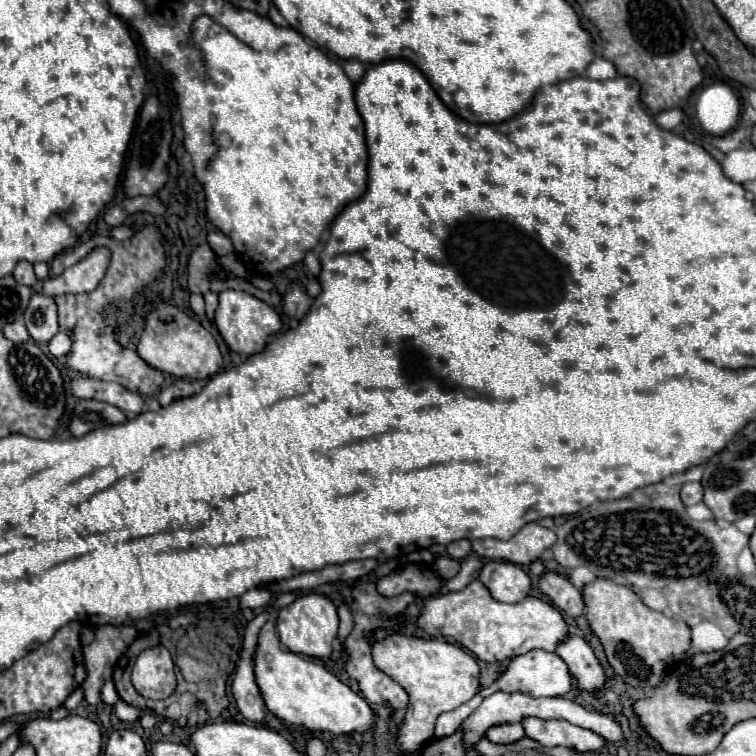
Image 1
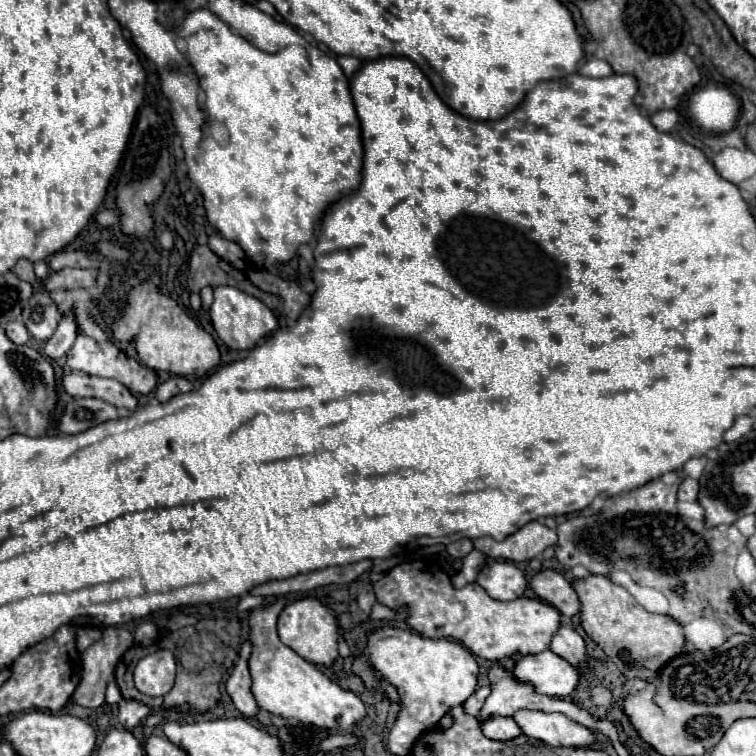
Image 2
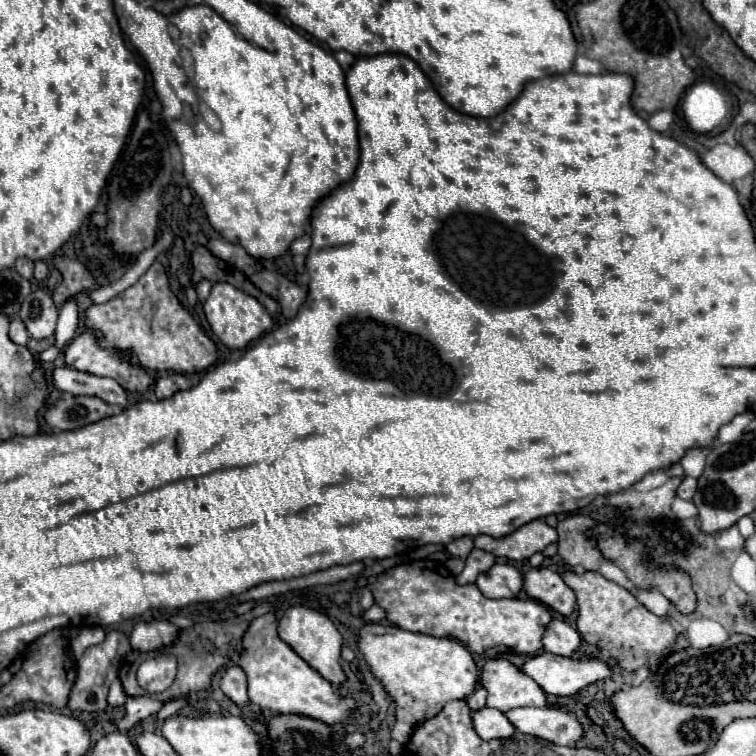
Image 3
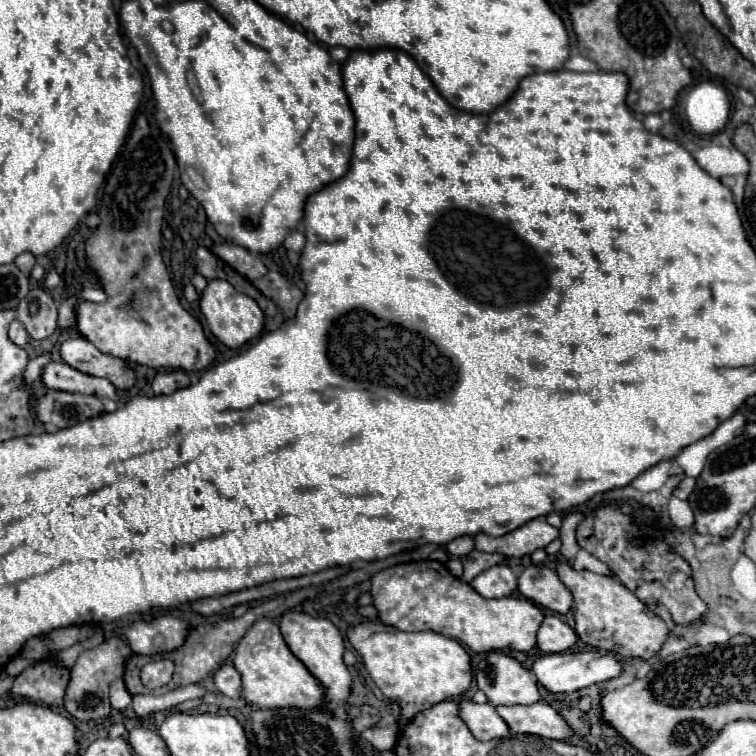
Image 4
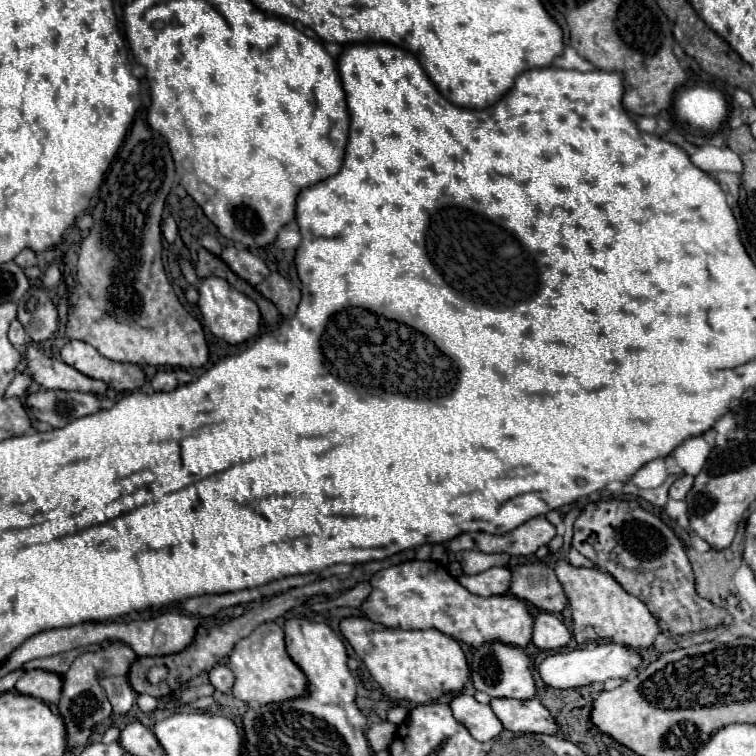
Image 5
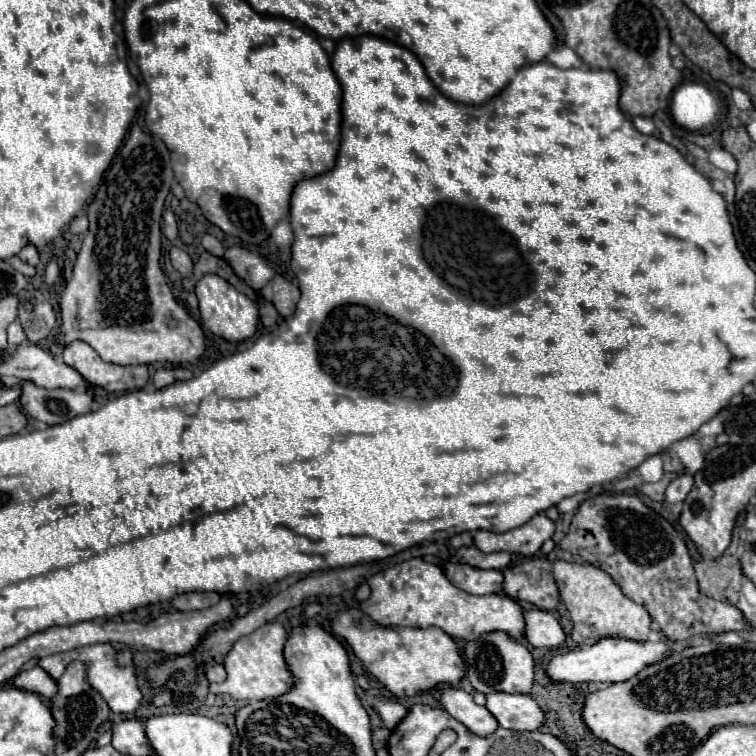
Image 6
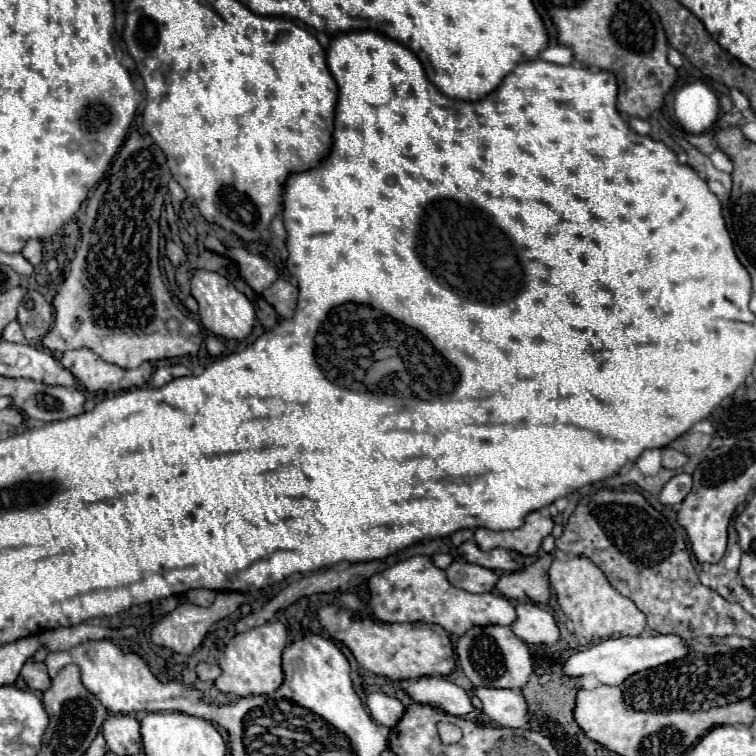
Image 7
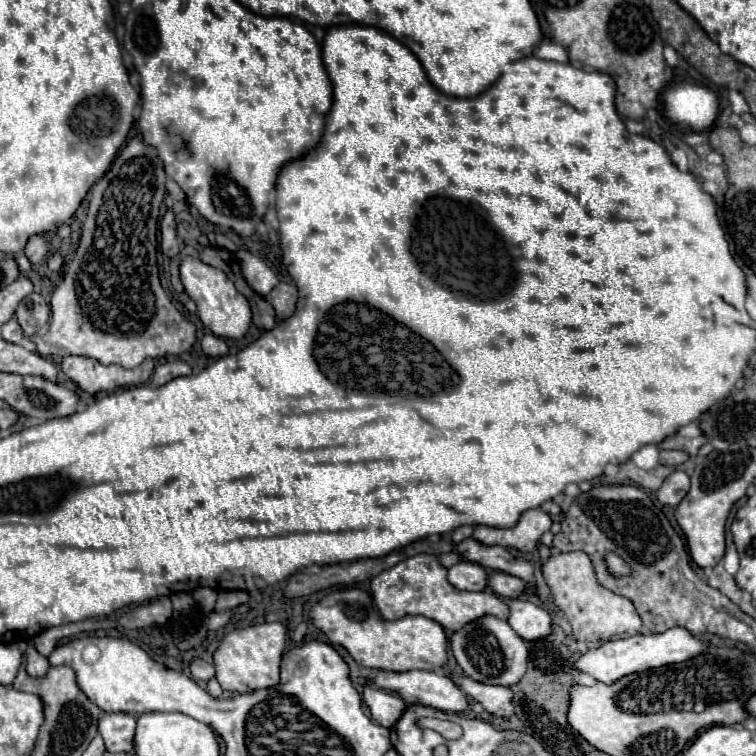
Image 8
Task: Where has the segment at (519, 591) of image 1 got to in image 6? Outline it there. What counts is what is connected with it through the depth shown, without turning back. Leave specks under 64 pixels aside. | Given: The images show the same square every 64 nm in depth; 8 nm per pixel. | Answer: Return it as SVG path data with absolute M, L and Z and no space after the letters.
M444 564L444 574L450 578L454 586L466 590L470 594L496 594L502 590L502 572L500 570L474 570L474 566L466 564Z

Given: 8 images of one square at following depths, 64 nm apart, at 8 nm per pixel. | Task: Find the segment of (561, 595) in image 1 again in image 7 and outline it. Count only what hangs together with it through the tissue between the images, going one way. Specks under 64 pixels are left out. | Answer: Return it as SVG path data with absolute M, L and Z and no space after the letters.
M542 554L534 564L526 566L520 572L504 572L498 576L496 590L510 600L546 604L550 598L550 582L548 582L550 564L552 554Z

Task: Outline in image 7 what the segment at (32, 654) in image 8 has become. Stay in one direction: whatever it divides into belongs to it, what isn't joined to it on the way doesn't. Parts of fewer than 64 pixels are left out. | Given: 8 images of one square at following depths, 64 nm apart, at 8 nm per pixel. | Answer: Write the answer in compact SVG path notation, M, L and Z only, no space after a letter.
M34 656L28 658L28 662L26 662L26 666L22 668L20 674L26 680L30 690L42 692L42 690L46 690L50 686L50 676L46 672L46 664L44 662L36 662Z

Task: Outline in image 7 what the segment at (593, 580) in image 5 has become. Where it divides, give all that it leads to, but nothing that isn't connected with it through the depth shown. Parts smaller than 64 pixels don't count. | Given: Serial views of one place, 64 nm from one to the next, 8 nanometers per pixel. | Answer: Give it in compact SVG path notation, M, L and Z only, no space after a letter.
M574 556L568 560L554 560L548 570L550 586L554 588L558 606L574 624L574 636L588 644L596 644L600 640L612 636L640 636L646 628L646 616L636 608L636 604L614 590L602 570L594 566L588 558Z

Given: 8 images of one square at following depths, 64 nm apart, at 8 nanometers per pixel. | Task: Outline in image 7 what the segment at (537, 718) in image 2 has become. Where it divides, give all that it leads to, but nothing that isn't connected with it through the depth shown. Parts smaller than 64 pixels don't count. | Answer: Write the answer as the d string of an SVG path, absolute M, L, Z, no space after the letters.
M472 688L474 694L482 700L482 710L490 716L492 722L508 728L522 728L530 720L528 702L518 690L502 688Z

